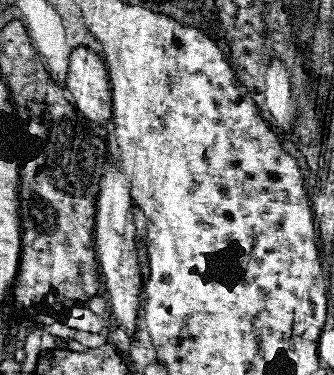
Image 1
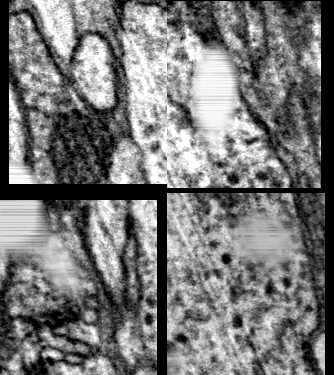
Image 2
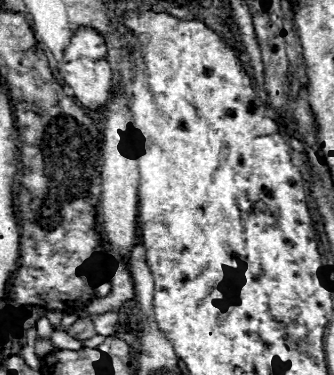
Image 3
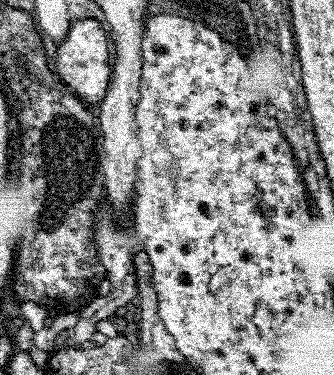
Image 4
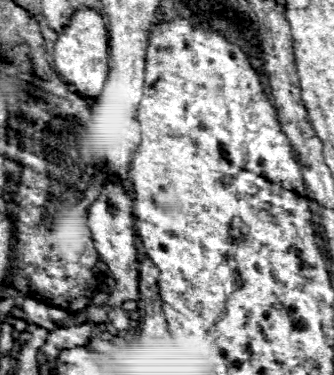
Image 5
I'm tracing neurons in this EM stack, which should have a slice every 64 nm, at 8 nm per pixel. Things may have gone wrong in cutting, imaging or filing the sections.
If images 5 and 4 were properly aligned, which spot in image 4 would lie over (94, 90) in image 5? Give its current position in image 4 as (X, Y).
(94, 90)

